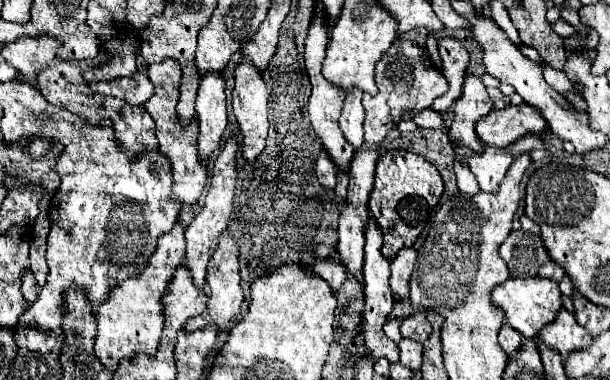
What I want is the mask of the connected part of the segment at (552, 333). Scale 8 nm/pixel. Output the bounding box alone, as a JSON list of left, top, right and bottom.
[539,310,593,360]

